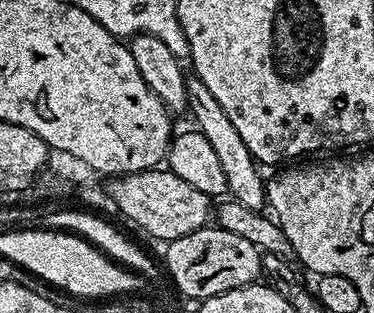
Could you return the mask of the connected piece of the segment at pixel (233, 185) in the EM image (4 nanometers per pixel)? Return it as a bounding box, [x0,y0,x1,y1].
[186,73,266,211]

